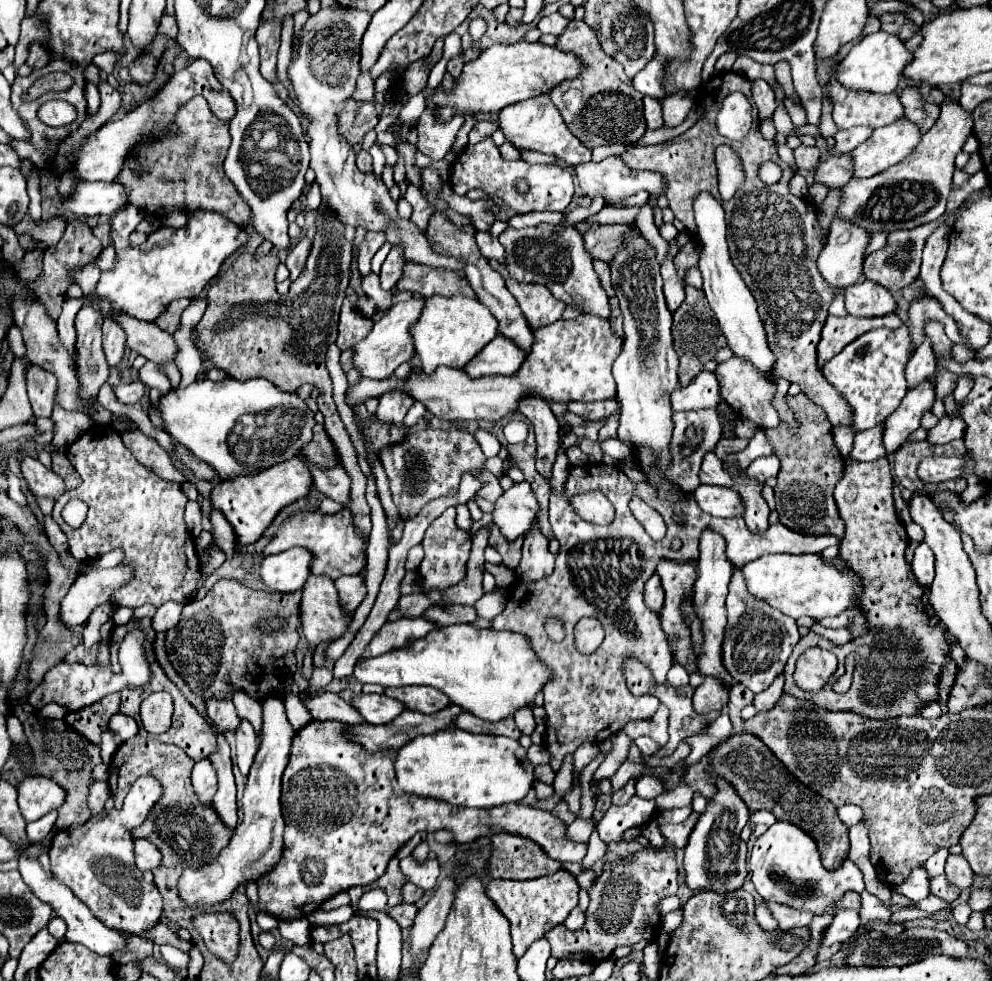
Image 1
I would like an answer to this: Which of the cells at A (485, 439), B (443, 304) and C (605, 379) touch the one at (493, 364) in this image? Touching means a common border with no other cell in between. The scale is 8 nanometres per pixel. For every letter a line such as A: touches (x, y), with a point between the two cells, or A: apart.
A: apart
B: touches (481, 351)
C: touches (496, 374)

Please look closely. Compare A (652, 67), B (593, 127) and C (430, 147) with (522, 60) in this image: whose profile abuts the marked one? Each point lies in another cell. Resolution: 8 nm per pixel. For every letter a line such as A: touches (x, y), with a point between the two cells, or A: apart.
A: apart
B: touches (575, 77)
C: touches (440, 118)

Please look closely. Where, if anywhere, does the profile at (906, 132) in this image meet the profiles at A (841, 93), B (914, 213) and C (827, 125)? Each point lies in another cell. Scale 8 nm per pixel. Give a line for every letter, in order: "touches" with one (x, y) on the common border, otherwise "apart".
A: touches (889, 123)
B: touches (891, 165)
C: apart

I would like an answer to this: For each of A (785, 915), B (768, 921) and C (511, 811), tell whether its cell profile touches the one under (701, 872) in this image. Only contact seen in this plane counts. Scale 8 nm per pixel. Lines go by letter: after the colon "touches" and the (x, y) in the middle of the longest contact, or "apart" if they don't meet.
A: apart
B: apart
C: apart

